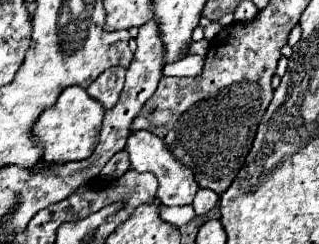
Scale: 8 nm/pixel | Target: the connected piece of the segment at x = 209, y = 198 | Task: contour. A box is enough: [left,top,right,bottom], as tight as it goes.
[193,189,219,215]

